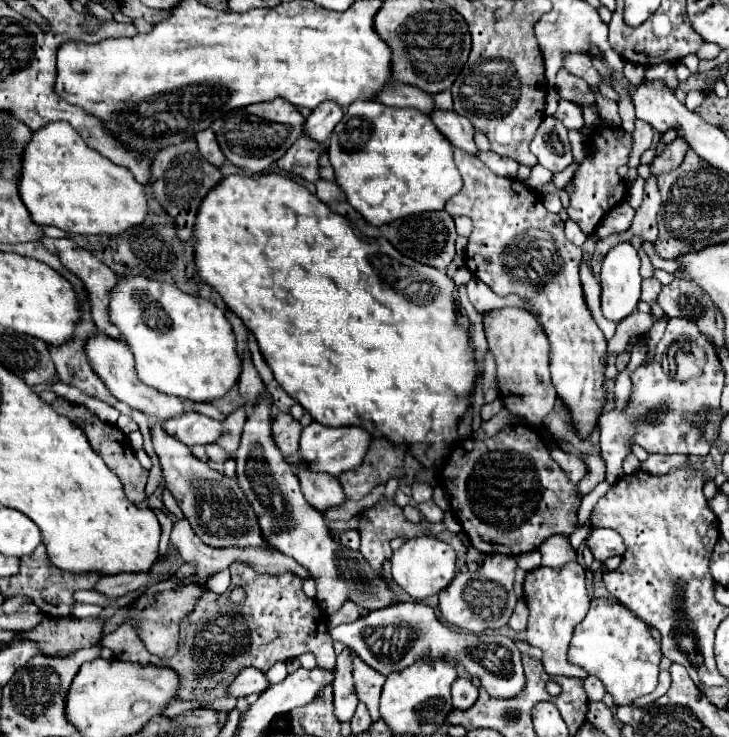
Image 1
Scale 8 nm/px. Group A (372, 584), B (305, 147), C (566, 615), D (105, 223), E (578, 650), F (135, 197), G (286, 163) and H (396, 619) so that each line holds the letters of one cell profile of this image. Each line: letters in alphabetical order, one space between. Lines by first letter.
A
B G
C
D F
E
H

